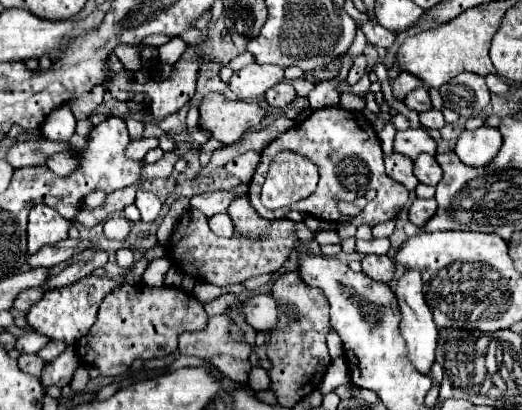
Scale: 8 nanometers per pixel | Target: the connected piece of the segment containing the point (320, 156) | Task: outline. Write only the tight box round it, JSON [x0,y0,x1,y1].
[248,107,408,227]

